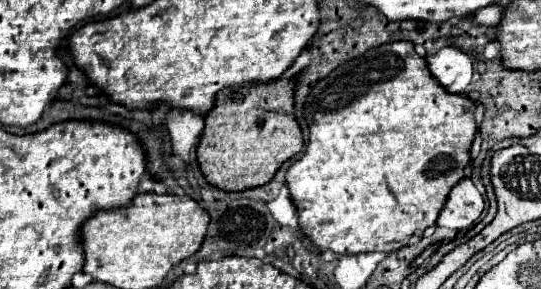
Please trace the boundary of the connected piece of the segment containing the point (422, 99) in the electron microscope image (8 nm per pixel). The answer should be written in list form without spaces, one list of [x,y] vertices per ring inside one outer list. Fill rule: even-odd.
[[[395,41],[395,43],[385,43],[381,47],[369,49],[363,55],[343,63],[335,71],[331,71],[325,79],[321,79],[307,95],[303,113],[309,123],[309,145],[307,151],[303,153],[301,159],[297,159],[289,169],[287,169],[287,189],[291,195],[293,205],[297,207],[297,219],[299,227],[305,235],[305,239],[311,241],[311,245],[317,247],[319,253],[331,249],[337,255],[357,255],[357,253],[371,253],[371,251],[383,251],[391,253],[409,243],[409,237],[421,237],[427,227],[437,223],[437,217],[449,197],[449,191],[465,177],[465,167],[469,165],[469,149],[477,133],[477,123],[475,123],[475,101],[471,101],[465,95],[449,95],[445,89],[431,77],[427,63],[423,57],[415,53],[413,43],[409,41]]]

